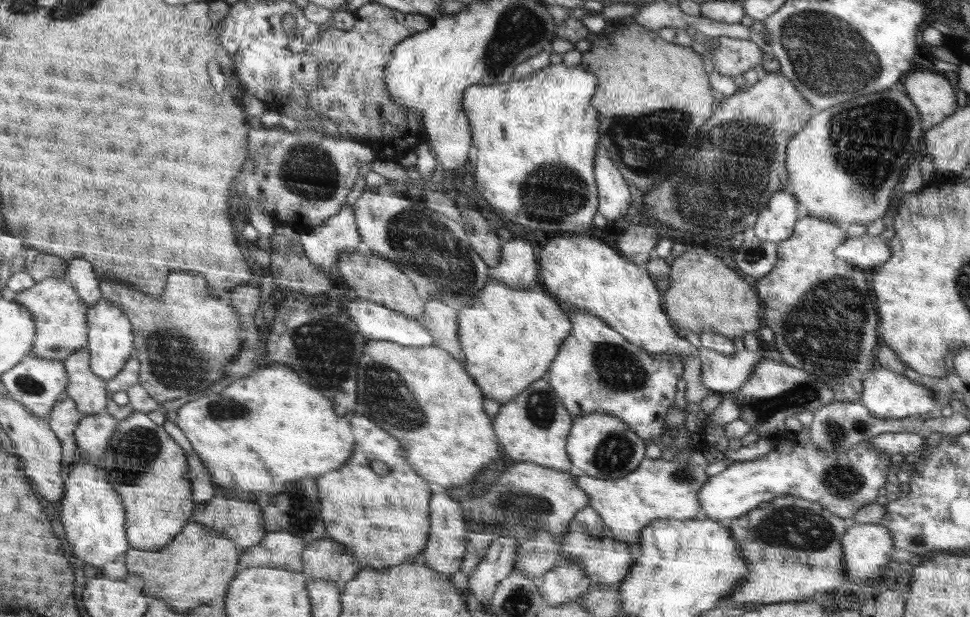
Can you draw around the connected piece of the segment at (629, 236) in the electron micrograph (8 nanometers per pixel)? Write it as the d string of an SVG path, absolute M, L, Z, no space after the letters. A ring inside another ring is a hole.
M639 223L628 226L618 238L612 238L618 251L626 255L626 259L639 265L646 264L652 248L659 241L656 229L650 223Z

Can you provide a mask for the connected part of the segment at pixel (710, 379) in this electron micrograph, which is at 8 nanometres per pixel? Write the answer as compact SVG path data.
M699 347L701 362L701 382L704 388L712 392L727 393L736 392L751 377L754 367L764 358L768 358L767 348L758 352L748 351L748 349L735 351L734 354L722 354L714 350Z

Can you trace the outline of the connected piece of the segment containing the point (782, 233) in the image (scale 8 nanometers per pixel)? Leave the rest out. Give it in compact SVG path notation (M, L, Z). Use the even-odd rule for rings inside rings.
M786 189L774 194L767 207L761 210L752 229L760 240L779 243L793 236L802 215L797 199Z

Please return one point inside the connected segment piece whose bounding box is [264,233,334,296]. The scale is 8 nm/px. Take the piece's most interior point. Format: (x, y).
(289, 266)

